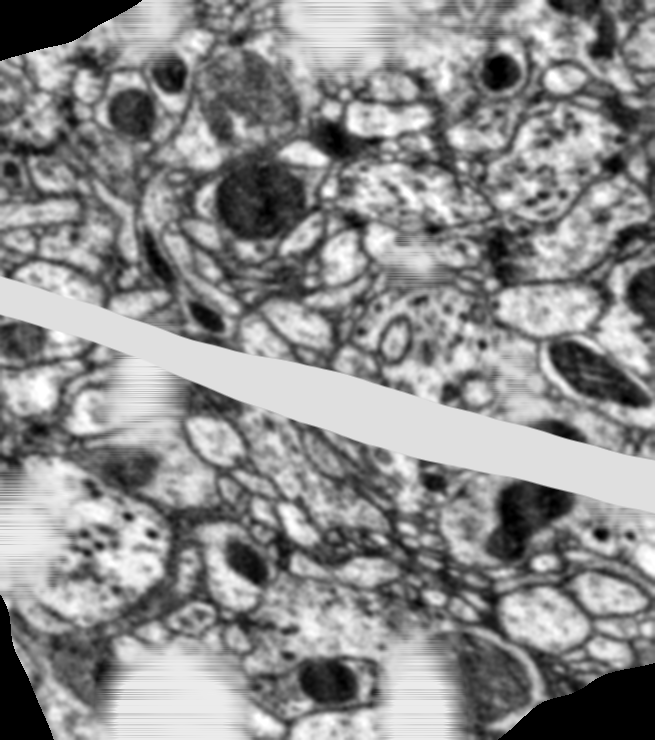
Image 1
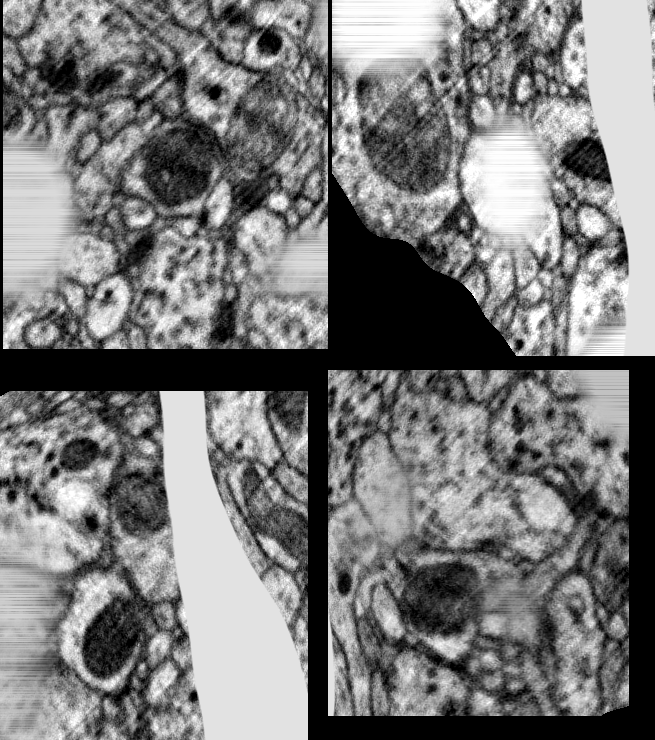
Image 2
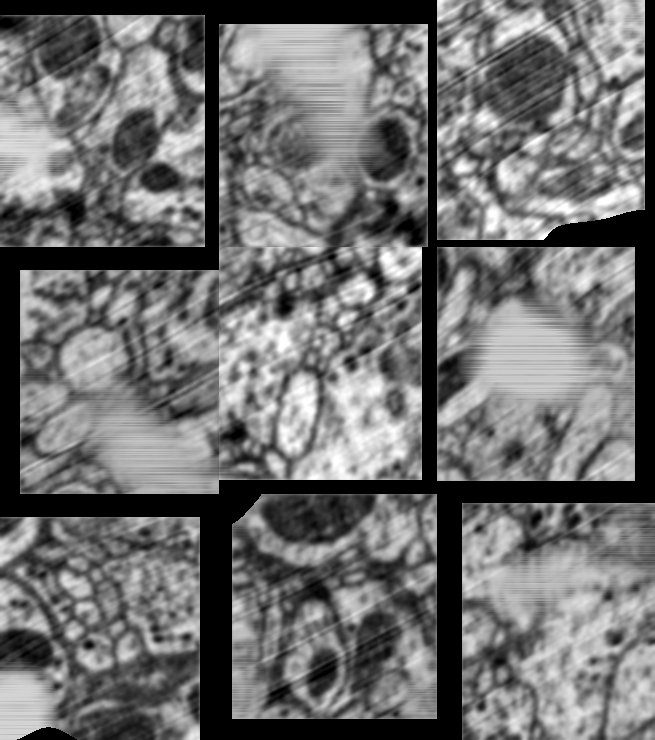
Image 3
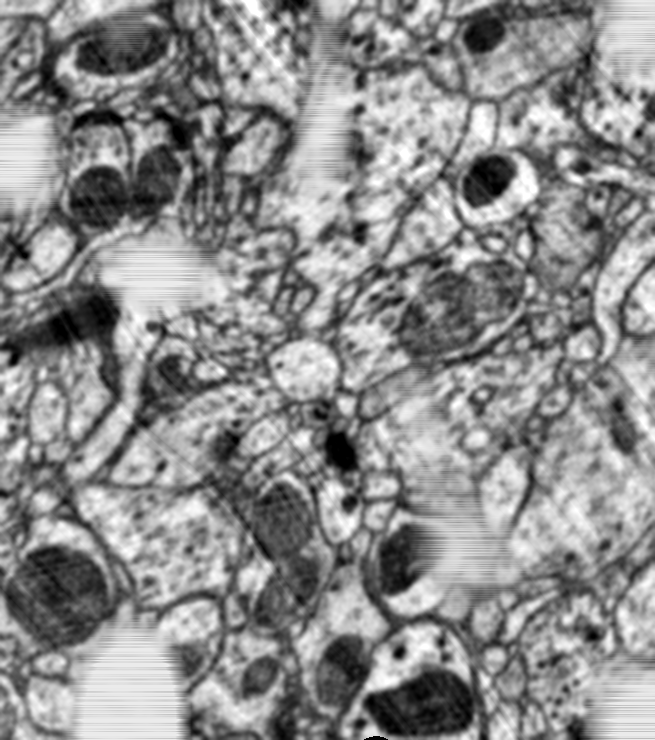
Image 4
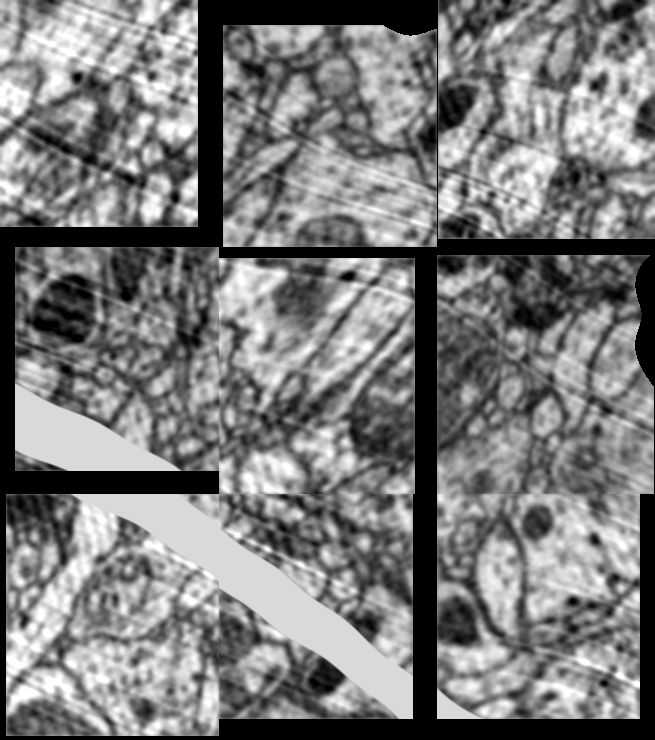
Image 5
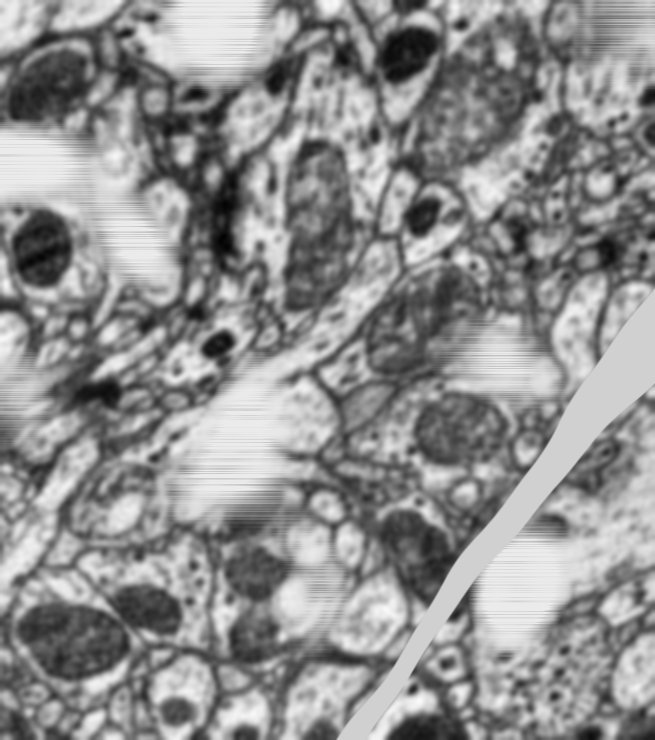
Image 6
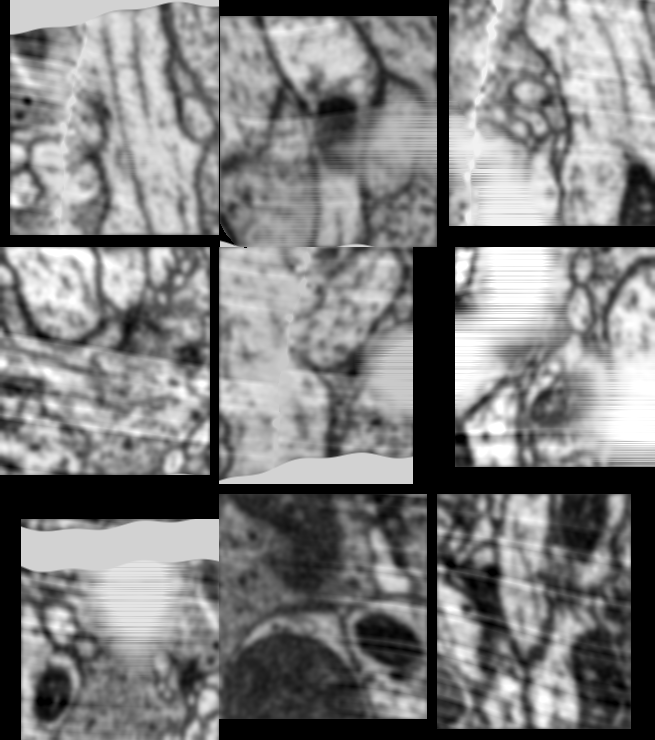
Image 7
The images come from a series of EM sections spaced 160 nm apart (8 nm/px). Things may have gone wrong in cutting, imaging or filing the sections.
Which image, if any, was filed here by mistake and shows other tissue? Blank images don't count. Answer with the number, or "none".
7

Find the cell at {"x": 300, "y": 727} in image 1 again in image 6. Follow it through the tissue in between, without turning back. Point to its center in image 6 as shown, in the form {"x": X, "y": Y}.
{"x": 641, "y": 674}

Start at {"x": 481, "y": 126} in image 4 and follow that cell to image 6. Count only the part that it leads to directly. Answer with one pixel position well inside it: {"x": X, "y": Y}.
{"x": 399, "y": 197}

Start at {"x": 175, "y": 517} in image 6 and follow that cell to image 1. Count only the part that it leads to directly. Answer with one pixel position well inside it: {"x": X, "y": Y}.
{"x": 292, "y": 323}

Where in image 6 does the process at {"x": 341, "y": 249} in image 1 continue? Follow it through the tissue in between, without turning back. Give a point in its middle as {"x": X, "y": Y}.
{"x": 294, "y": 411}

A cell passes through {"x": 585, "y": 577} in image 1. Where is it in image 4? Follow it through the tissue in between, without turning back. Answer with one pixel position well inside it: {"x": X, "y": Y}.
{"x": 636, "y": 247}

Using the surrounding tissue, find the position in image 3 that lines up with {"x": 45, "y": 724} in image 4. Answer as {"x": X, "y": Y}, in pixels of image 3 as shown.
{"x": 521, "y": 217}

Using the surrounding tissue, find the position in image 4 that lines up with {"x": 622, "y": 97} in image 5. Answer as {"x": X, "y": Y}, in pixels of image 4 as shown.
{"x": 648, "y": 74}

